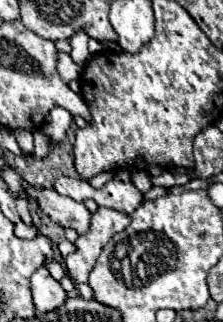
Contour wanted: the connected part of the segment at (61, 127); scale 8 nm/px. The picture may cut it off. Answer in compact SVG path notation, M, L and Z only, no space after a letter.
M52 108L50 114L48 114L48 118L46 118L44 132L48 134L48 138L54 144L58 144L66 136L66 132L70 130L72 122L74 122L74 116L68 110L64 110L64 108Z

